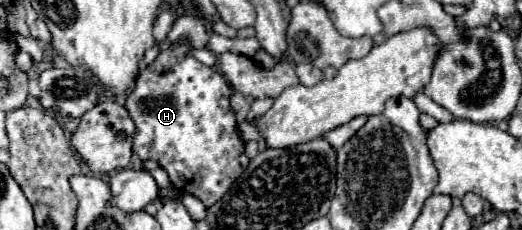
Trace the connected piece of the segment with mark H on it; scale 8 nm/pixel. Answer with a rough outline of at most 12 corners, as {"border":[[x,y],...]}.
{"border":[[184,39],[124,103],[134,153],[216,203],[248,165],[232,89]]}

